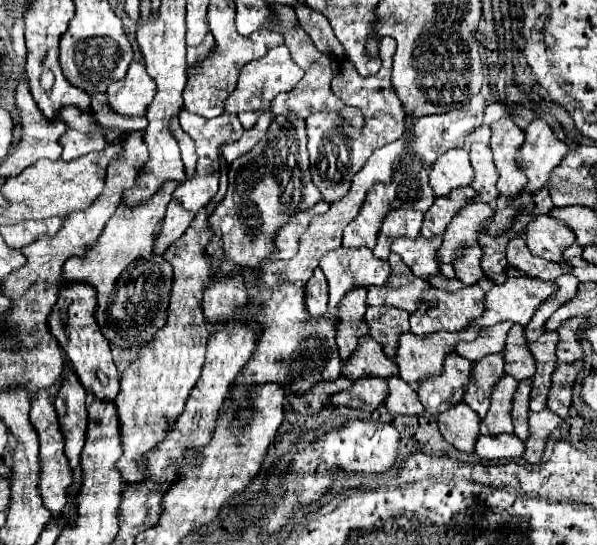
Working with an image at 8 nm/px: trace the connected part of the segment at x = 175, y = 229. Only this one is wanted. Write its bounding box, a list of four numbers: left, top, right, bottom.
[154,199,194,255]

